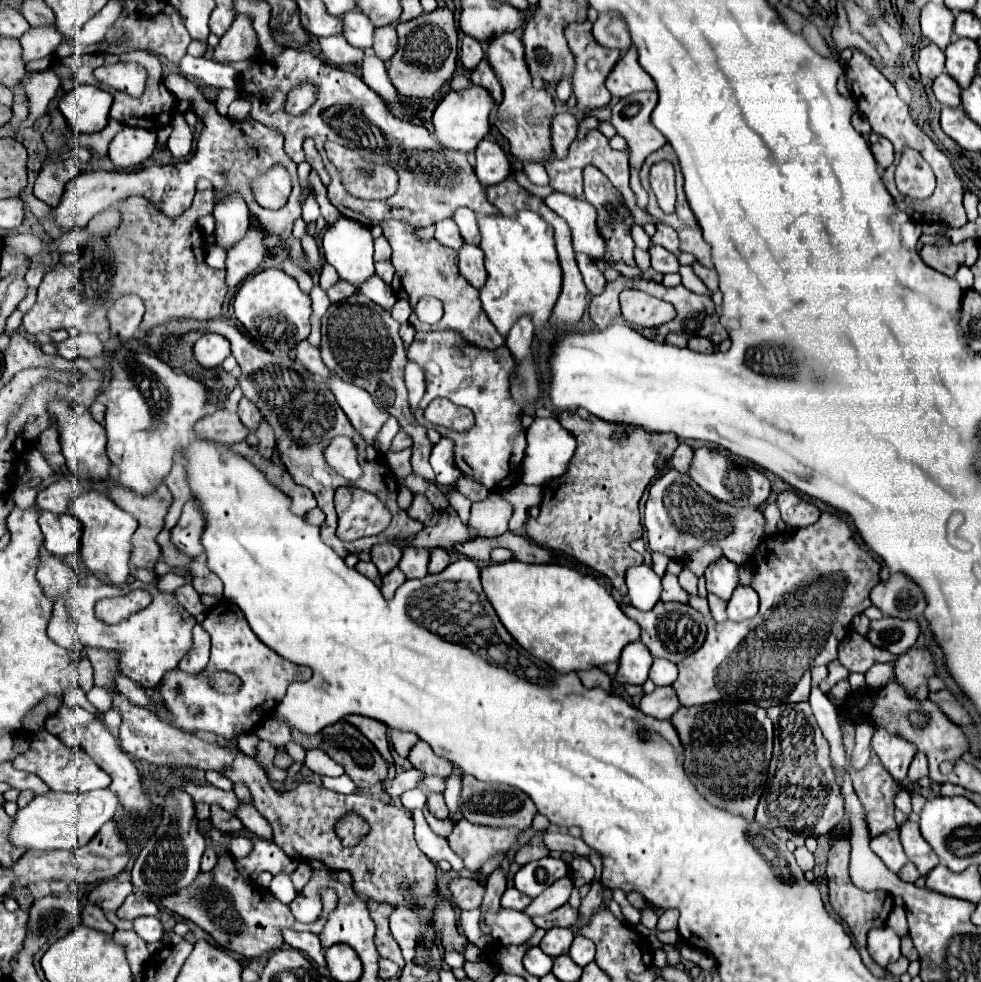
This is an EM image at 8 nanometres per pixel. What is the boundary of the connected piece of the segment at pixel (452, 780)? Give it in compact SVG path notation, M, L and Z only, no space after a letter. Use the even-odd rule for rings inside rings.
M451 775L446 782L446 790L443 793L450 815L454 815L459 809L459 798L461 793L461 778Z

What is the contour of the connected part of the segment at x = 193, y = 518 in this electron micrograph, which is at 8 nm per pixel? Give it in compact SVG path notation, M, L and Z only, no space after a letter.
M187 502L183 506L183 514L177 526L171 530L171 542L183 554L195 558L203 552L201 532L203 532L203 516L199 514L199 508L195 508L195 502Z

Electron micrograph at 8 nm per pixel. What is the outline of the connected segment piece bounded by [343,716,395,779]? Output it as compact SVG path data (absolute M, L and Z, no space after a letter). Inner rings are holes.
M345 716L343 720L347 720L349 724L353 724L355 728L359 728L359 732L373 742L373 746L391 762L391 768L388 770L388 778L393 779L395 776L395 766L393 766L393 758L389 752L389 744L387 744L387 726L379 720L373 718L363 718L363 716Z

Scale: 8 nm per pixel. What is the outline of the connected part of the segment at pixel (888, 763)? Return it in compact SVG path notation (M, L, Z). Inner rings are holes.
M877 728L871 740L871 748L877 752L879 760L897 782L907 778L907 768L917 752L913 744L899 740L899 736L891 736L891 732L883 732L883 728Z

